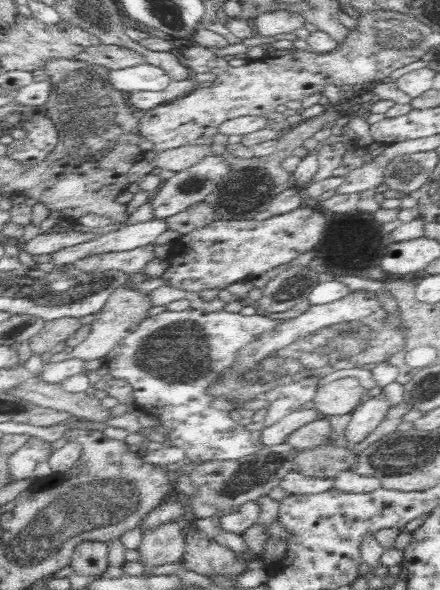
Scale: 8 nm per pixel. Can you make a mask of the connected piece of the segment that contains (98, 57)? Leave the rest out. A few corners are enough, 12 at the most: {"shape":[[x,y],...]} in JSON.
{"shape":[[104,44],[87,47],[75,59],[109,71],[145,63],[131,49]]}

